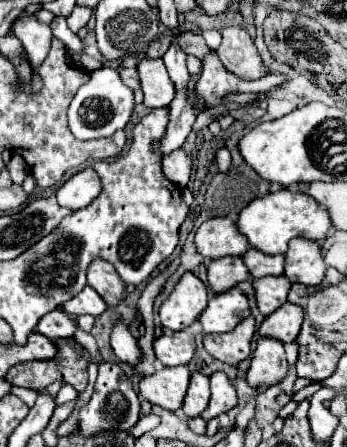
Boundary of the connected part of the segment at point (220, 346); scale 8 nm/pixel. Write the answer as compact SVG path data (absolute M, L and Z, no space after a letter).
M247 317L229 333L205 335L203 345L215 359L229 365L237 365L239 361L249 357L253 333L255 333L255 319Z

